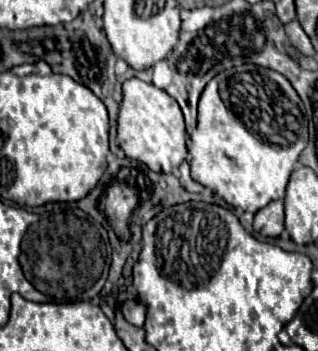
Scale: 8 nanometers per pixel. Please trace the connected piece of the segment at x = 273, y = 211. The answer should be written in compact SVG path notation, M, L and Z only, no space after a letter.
M273 200L265 208L261 208L255 214L253 230L263 234L263 236L277 238L283 232L283 202L281 200Z

